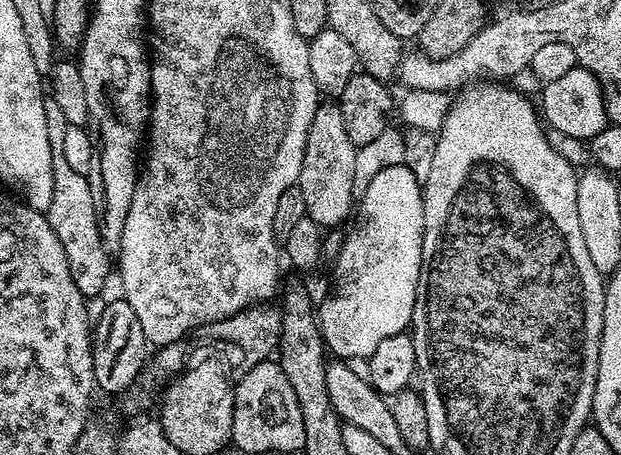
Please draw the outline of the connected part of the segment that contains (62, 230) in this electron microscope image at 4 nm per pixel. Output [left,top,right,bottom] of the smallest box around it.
[45,162,113,298]

